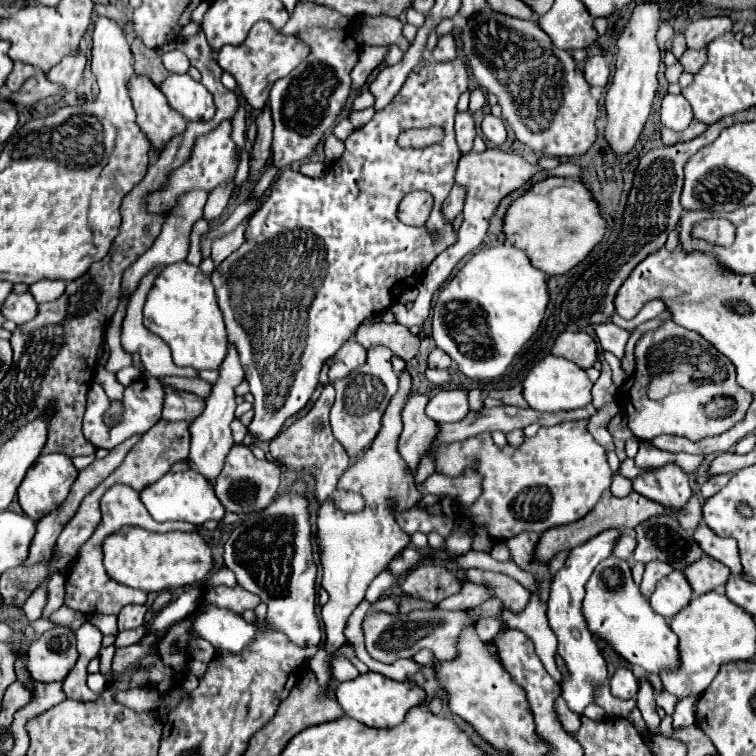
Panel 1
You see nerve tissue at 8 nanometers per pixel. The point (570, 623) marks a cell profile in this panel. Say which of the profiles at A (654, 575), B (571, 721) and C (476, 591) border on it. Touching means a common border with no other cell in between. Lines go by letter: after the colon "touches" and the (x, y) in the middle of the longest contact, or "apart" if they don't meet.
A: apart
B: touches (568, 707)
C: apart

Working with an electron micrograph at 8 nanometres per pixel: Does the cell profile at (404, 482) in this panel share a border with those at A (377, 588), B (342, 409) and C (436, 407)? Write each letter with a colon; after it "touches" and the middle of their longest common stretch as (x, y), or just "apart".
A: touches (371, 582)
B: touches (381, 421)
C: apart

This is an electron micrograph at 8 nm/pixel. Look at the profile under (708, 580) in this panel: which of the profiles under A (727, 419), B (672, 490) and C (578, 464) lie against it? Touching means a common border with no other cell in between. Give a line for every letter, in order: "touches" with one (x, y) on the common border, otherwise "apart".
A: apart
B: apart
C: apart

